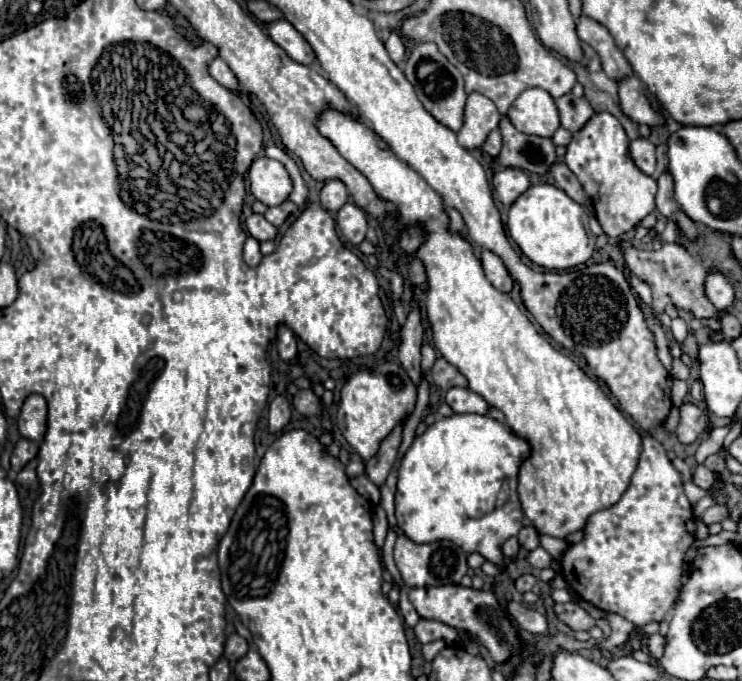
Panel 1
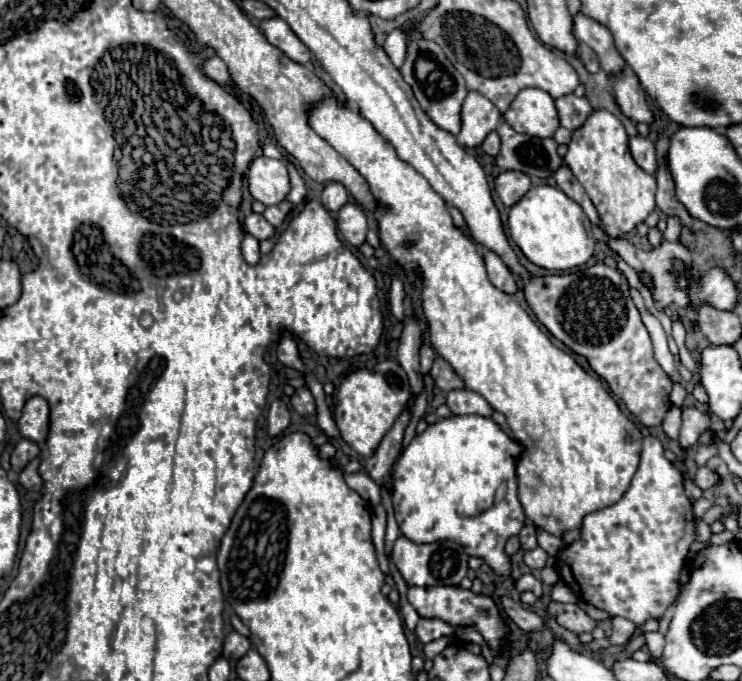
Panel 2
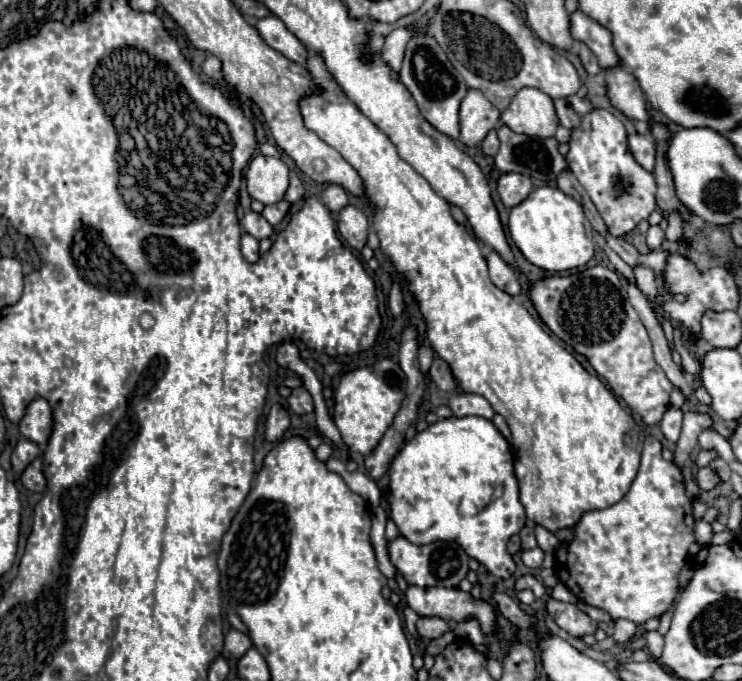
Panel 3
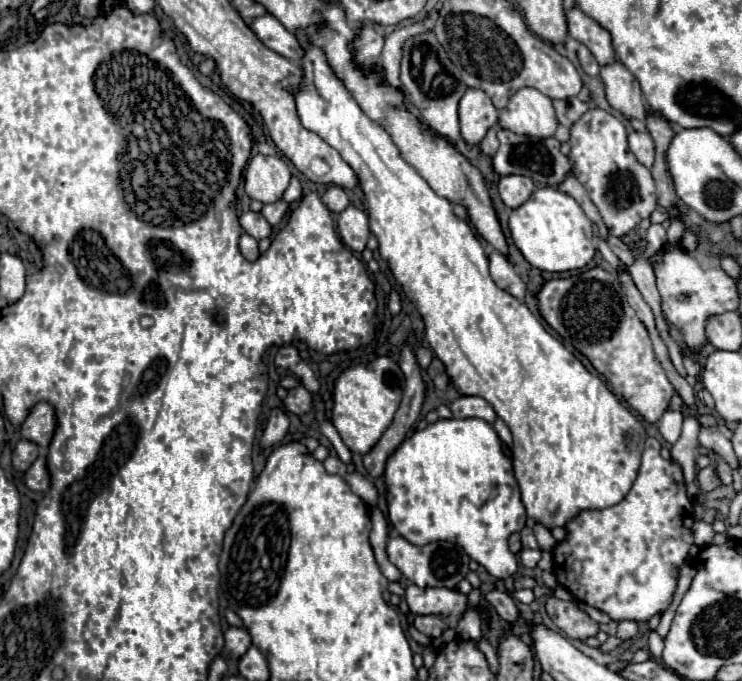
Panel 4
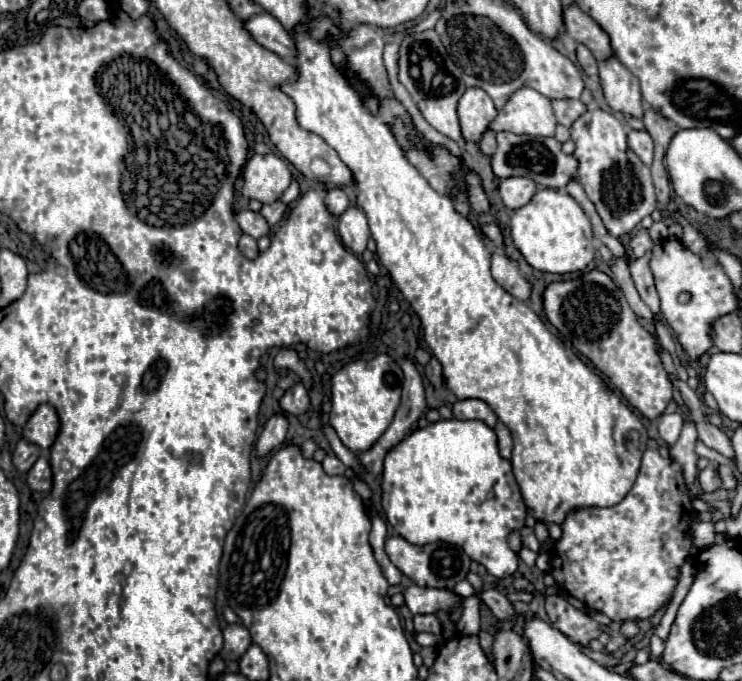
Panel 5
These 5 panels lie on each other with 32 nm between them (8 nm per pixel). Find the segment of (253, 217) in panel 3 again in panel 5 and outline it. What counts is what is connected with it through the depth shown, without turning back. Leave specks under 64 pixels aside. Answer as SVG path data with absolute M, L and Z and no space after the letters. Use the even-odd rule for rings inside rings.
M244 210L236 216L242 232L246 234L252 234L256 240L262 238L262 236L268 236L270 234L270 226L268 222L260 216L260 212L252 212L252 210Z

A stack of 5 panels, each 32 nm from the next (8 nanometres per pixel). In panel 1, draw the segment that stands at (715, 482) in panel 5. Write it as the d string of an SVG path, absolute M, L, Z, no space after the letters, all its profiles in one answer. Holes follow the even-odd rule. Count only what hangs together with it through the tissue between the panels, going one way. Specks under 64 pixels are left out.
M698 464L698 468L696 468L696 472L694 472L694 476L692 476L692 482L696 484L696 486L700 486L700 488L710 488L712 484L714 484L714 480L716 480L716 474L712 472L712 470L708 470L706 466L702 466L702 464Z

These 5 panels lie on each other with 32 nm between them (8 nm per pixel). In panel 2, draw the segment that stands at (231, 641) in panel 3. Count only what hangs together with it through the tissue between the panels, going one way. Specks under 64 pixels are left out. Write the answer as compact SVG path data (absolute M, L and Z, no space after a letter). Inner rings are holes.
M232 632L230 636L226 636L222 656L228 660L240 660L240 656L244 656L248 650L250 650L250 640L240 636L238 632Z

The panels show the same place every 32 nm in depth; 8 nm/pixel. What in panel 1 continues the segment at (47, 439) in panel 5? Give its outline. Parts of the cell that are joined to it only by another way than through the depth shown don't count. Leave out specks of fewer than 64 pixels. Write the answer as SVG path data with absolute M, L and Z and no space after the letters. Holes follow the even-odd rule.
M30 394L20 408L20 416L18 416L20 434L28 440L42 442L46 432L46 416L48 416L48 406L44 396Z

